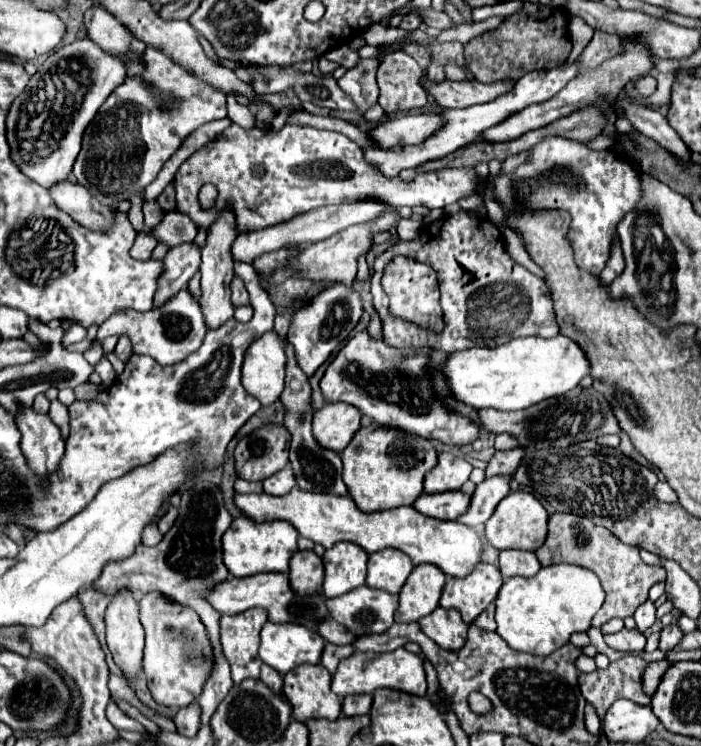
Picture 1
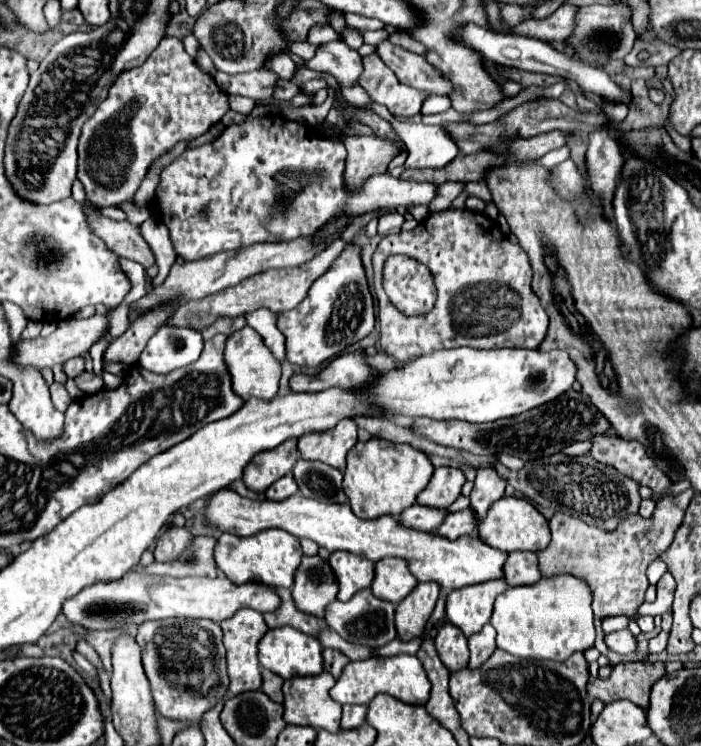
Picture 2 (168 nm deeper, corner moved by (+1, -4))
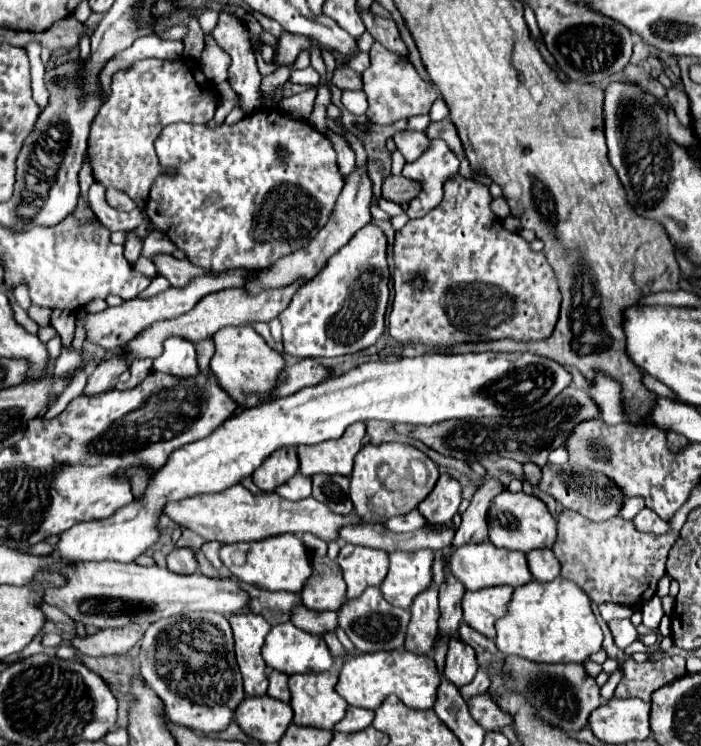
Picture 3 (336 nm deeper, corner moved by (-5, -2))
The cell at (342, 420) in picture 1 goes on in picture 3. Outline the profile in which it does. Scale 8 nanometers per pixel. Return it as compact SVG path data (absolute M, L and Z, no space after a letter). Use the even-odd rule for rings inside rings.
M364 423L350 425L340 439L322 441L320 445L300 445L298 461L300 473L312 477L316 473L328 475L350 475L354 457L362 447L362 437L366 435Z

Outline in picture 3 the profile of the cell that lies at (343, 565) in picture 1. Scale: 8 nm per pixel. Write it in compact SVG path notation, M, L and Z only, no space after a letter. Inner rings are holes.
M344 545L336 557L348 585L348 599L360 597L370 585L380 585L388 573L388 553L360 545Z

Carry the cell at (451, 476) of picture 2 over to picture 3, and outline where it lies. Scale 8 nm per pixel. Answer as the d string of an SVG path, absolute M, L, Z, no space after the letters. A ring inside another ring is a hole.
M444 473L444 475L440 475L434 491L418 505L418 511L422 513L422 517L428 523L440 525L440 523L452 521L460 503L462 503L460 483Z

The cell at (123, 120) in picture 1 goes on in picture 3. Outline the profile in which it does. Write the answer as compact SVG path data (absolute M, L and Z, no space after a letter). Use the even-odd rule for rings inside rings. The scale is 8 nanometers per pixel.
M144 59L136 61L132 67L124 71L116 71L112 75L112 93L108 101L100 107L96 119L90 127L88 137L88 157L94 169L94 179L102 183L104 187L116 187L124 191L136 205L142 209L146 205L150 185L164 170L156 151L154 151L154 139L160 135L160 131L166 125L184 121L184 123L208 123L214 117L216 105L218 105L218 93L214 91L214 85L204 77L200 63L194 59L176 59L176 61L162 61L162 59Z

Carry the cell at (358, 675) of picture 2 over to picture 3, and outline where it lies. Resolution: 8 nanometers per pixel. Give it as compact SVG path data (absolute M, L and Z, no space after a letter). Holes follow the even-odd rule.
M376 651L376 653L358 653L350 657L336 685L336 693L352 707L362 707L376 711L388 695L398 695L406 707L412 709L430 709L436 701L436 691L440 685L440 675L434 659L430 655L416 655L406 651Z

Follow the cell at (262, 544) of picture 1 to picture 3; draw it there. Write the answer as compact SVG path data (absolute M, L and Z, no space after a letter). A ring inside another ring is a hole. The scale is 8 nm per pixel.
M290 533L284 537L270 537L268 541L224 545L220 549L220 559L236 579L268 591L300 593L312 575L312 563L306 545L300 541L300 537Z

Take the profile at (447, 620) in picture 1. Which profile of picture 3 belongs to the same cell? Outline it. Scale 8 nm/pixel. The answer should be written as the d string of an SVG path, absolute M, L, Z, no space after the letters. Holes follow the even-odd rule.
M452 637L448 645L444 677L460 689L474 679L476 671L478 671L478 663L476 663L474 649L468 645L462 645L458 637Z

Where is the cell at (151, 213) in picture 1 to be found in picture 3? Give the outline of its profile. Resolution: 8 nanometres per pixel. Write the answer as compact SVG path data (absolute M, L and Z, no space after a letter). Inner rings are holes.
M108 187L106 189L106 201L108 201L110 207L114 207L118 211L132 211L136 207L136 203L126 193L120 193L114 187Z

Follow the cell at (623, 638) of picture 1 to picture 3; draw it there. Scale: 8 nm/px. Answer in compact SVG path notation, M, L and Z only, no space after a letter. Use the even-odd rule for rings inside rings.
M614 619L614 621L608 623L608 627L610 627L612 635L614 635L614 643L620 649L626 649L638 637L636 627L630 623L630 619Z

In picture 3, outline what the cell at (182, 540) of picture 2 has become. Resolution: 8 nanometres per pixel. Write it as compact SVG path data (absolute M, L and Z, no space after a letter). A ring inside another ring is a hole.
M174 549L166 561L168 569L178 575L192 575L198 571L196 557L192 557L192 549Z

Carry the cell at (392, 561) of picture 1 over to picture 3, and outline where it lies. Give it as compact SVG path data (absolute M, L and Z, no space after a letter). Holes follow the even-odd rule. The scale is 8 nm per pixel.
M432 549L392 551L390 571L380 585L384 599L396 607L410 609L416 595L432 585Z

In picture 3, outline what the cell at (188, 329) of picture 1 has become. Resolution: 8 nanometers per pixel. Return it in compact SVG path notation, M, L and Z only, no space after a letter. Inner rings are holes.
M170 337L170 341L164 341L164 353L154 361L154 371L170 373L176 377L198 375L200 369L196 365L196 347L180 337Z

